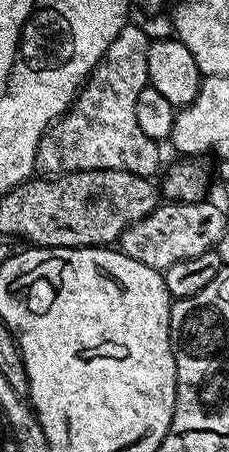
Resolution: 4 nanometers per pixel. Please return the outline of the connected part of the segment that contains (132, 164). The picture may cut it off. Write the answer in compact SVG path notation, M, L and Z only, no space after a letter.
M126 24L118 36L114 36L114 44L104 53L101 60L84 83L80 93L68 107L68 111L49 126L42 140L38 144L36 153L36 170L44 176L59 176L86 172L87 170L125 170L146 179L153 177L156 169L159 171L160 150L157 139L146 136L138 124L138 116L134 113L134 104L138 104L138 92L142 92L148 85L148 69L146 56L150 35L140 26Z

